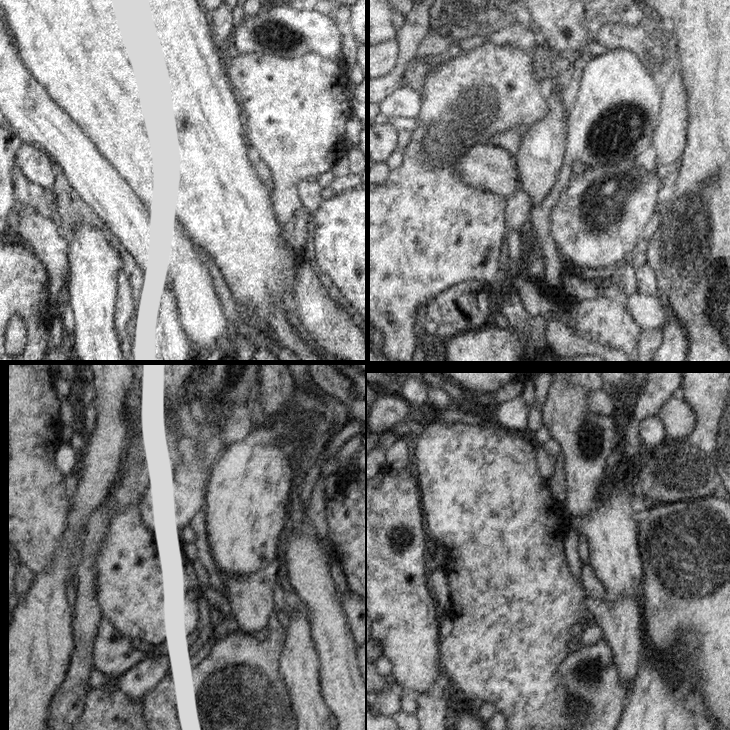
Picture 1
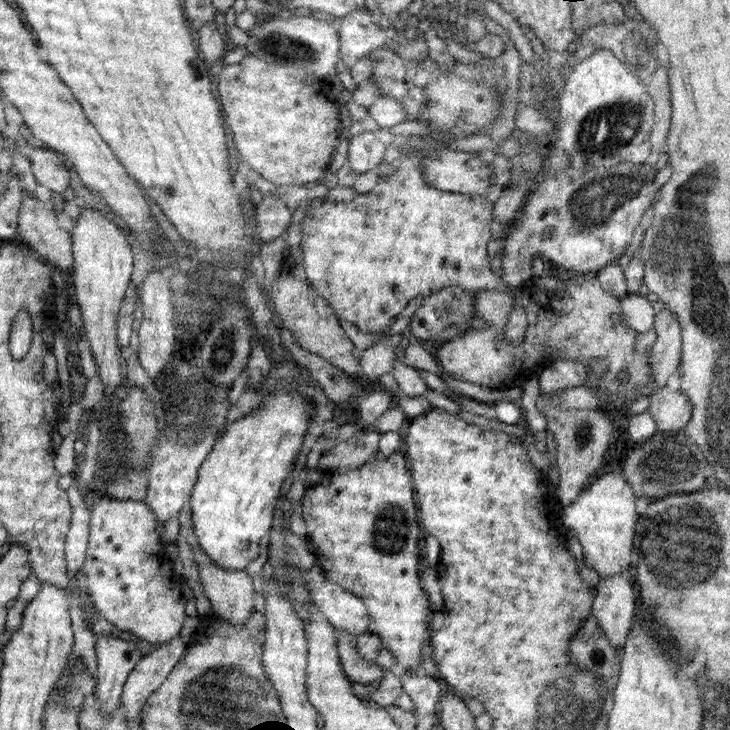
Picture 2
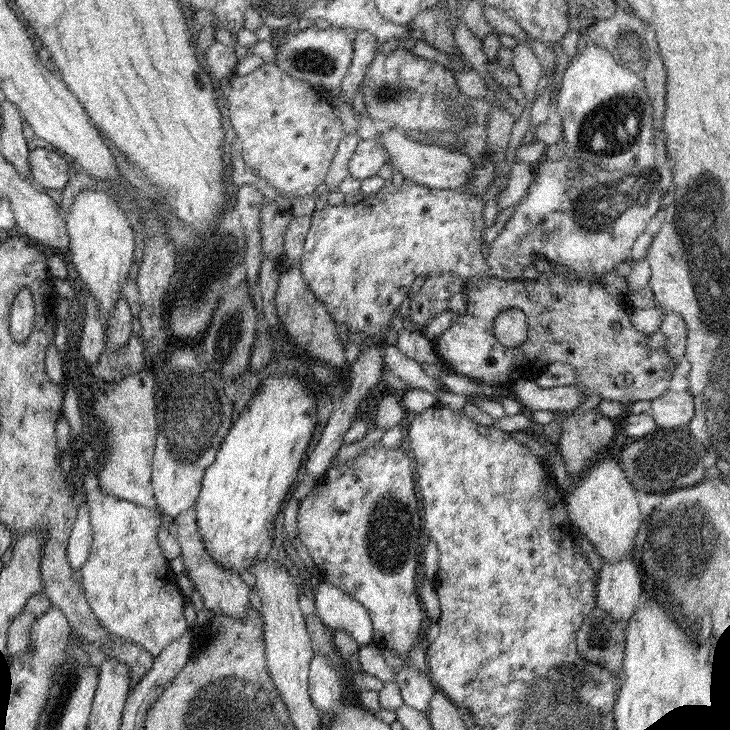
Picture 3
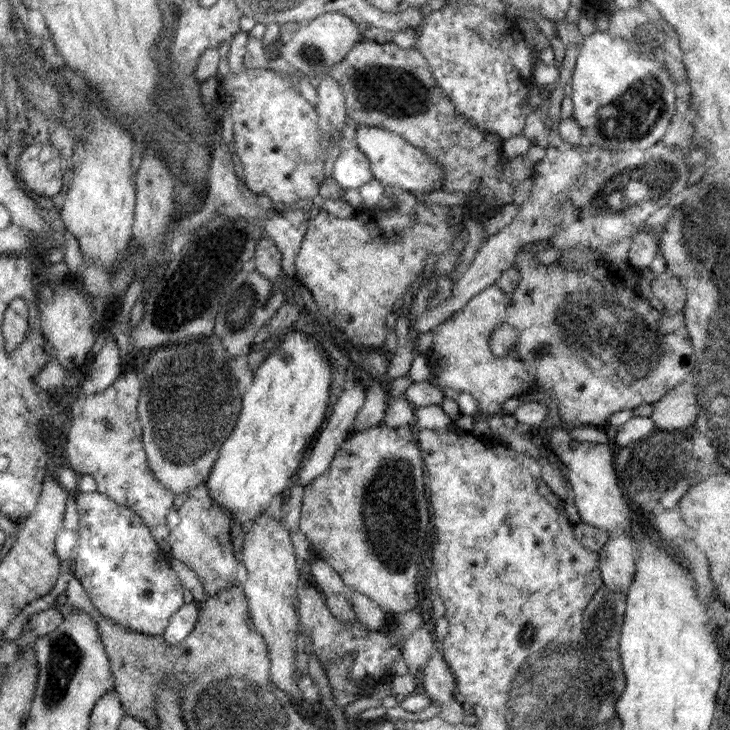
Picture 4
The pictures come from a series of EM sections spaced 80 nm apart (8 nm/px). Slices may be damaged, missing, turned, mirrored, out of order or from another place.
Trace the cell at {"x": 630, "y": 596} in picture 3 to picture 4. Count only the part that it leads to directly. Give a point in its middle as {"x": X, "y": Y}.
{"x": 618, "y": 568}

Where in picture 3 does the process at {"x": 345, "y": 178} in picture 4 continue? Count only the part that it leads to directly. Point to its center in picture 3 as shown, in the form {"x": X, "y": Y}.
{"x": 370, "y": 155}

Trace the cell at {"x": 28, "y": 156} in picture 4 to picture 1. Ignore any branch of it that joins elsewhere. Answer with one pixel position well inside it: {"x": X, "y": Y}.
{"x": 36, "y": 165}

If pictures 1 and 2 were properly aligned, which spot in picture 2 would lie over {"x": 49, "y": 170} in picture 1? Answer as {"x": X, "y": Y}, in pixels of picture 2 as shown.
{"x": 63, "y": 174}

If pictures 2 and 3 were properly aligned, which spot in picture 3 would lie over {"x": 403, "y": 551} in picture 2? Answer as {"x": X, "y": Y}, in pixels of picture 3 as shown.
{"x": 401, "y": 557}

